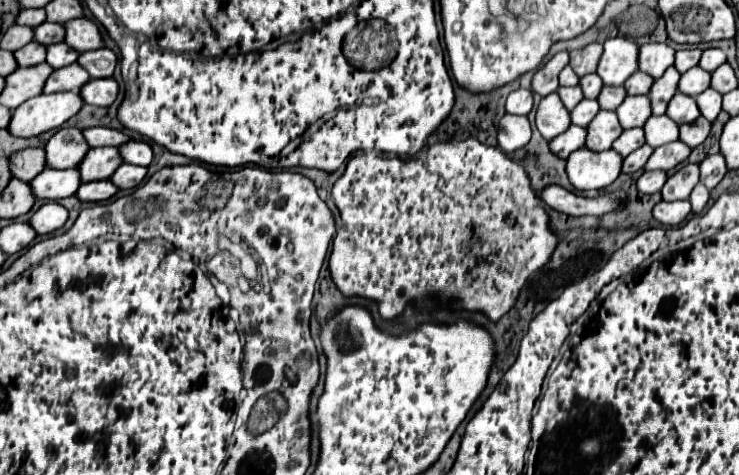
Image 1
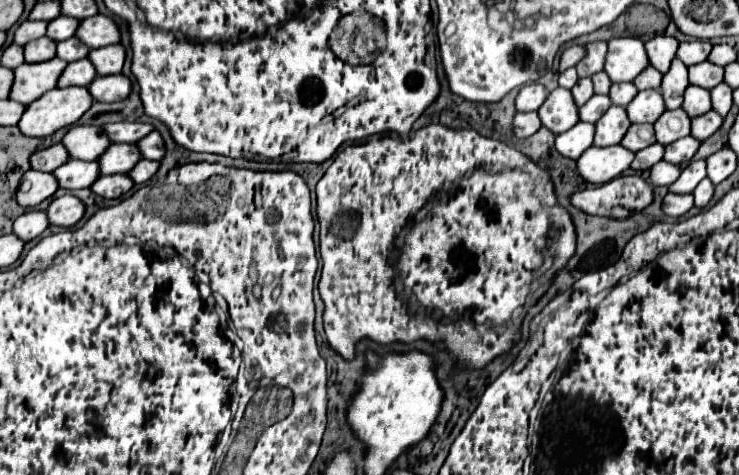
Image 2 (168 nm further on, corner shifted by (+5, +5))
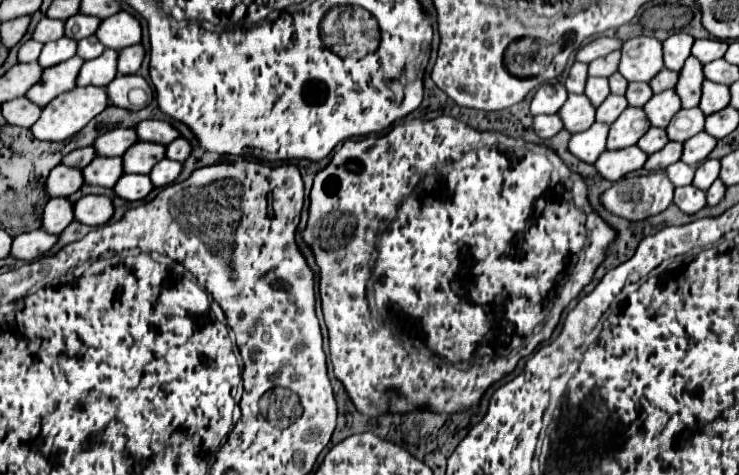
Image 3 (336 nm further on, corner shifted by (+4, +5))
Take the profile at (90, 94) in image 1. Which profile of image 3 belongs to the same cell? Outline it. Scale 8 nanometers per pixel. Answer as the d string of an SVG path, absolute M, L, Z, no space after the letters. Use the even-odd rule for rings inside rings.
M138 74L116 76L116 78L106 86L106 90L108 90L108 98L110 98L110 102L112 102L114 106L128 108L128 110L136 110L136 108L128 102L128 92L130 92L132 88L142 88L142 90L150 92L148 82L146 82L142 76L138 76Z

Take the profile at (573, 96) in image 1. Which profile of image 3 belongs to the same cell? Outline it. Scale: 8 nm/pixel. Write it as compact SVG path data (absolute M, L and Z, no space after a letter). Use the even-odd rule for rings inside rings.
M588 78L584 94L586 94L586 96L588 96L588 100L592 102L592 106L600 106L600 104L602 104L602 100L610 94L608 78Z

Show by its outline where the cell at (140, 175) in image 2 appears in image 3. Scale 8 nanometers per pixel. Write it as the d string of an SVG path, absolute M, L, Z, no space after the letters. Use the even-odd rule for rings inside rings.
M164 158L164 160L160 160L156 164L156 168L152 168L152 172L148 176L150 176L150 180L152 180L154 186L162 188L162 186L172 184L178 178L180 170L182 170L182 164L180 162L174 162L174 160L166 160Z

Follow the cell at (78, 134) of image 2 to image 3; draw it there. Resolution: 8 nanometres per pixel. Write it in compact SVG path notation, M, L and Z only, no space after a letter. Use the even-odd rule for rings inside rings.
M114 128L98 136L92 144L98 156L122 156L136 142L136 132L132 128Z

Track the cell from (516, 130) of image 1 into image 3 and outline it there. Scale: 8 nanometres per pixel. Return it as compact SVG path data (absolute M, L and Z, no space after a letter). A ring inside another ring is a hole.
M542 114L542 116L534 116L532 120L532 130L540 136L540 138L552 138L558 130L562 130L562 120L558 114Z

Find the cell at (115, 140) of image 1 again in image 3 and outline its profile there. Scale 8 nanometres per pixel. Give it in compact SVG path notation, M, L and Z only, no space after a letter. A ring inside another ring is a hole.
M142 120L134 126L138 140L146 142L158 142L158 144L170 144L174 138L178 138L178 132L166 122L166 120Z

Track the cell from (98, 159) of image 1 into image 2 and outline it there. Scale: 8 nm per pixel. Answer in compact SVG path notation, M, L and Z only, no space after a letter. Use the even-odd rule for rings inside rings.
M111 144L107 148L105 156L101 156L99 164L103 168L103 174L127 174L135 168L135 164L141 160L141 152L137 144Z

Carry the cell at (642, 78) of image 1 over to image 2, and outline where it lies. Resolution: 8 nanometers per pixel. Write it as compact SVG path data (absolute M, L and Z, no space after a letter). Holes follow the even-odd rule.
M653 66L645 68L637 78L635 78L635 86L639 90L647 90L647 88L659 88L661 86L661 80L663 80L663 74L659 70L655 70Z

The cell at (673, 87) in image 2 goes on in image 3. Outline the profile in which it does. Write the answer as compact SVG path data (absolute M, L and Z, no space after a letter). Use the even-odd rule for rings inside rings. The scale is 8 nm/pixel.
M690 56L684 62L684 68L680 70L680 80L676 84L676 94L680 96L682 108L694 108L700 102L700 86L702 86L704 74L702 74L702 64Z

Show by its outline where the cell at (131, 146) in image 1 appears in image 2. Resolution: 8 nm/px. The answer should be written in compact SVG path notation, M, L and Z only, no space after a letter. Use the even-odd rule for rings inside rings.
M151 132L143 140L139 140L137 144L139 144L139 148L143 148L143 158L161 160L165 156L165 142L159 132Z

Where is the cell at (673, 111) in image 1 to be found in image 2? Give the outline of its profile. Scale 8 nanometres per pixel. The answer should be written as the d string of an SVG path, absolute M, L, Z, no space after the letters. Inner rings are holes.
M689 86L685 96L683 96L683 110L695 118L699 114L707 114L711 110L711 94L705 88L699 86Z

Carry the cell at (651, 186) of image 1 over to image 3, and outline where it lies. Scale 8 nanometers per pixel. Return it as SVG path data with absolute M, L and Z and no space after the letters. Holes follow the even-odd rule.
M674 162L666 168L666 176L672 180L674 186L686 186L692 182L692 176L694 176L694 170L692 166L684 164L684 162Z

